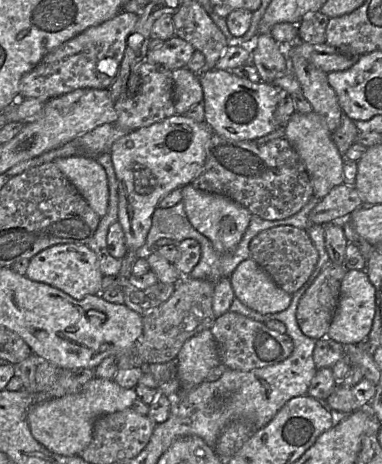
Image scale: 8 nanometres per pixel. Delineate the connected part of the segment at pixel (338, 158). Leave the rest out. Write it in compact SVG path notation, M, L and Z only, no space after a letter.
M314 111L306 114L295 112L285 126L285 139L301 157L318 199L325 197L333 187L344 183L344 156L333 142L332 133L321 115Z

